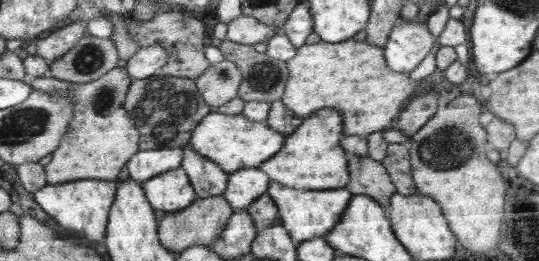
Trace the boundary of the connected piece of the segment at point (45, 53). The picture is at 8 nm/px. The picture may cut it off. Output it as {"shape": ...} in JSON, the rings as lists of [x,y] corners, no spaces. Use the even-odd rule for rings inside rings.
{"shape":[[[74,21],[36,42],[36,54],[48,62],[61,58],[85,34],[85,21]]]}

